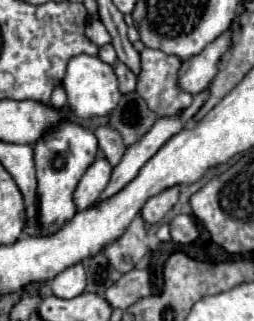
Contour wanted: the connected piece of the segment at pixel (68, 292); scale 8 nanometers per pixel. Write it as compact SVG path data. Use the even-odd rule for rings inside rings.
M74 264L50 280L50 290L58 298L76 298L84 292L84 288L86 288L86 274L82 264Z

